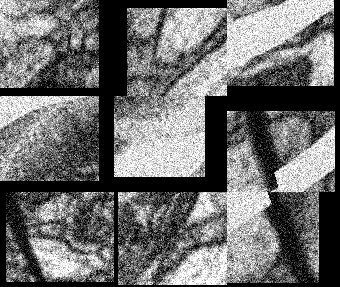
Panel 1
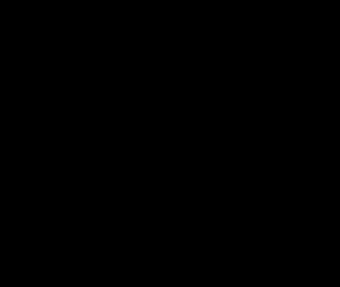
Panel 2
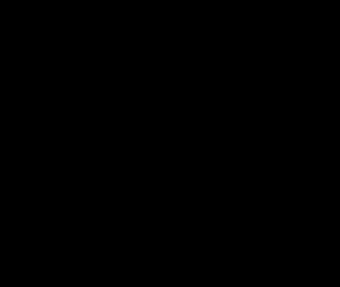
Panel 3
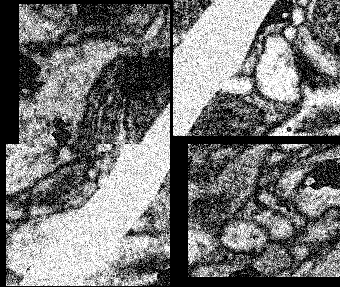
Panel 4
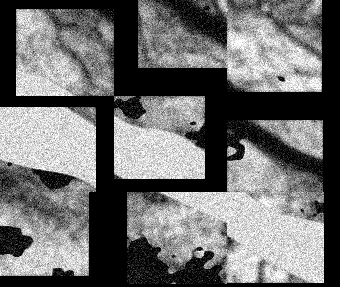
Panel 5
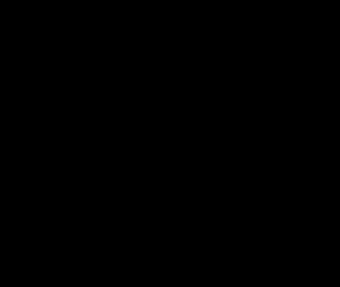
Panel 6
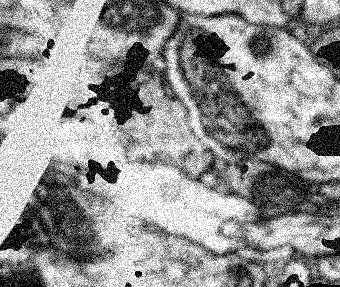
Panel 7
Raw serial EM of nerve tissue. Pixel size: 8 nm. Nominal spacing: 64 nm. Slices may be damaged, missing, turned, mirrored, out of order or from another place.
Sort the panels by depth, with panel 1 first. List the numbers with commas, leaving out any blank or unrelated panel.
1, 4, 5, 7

